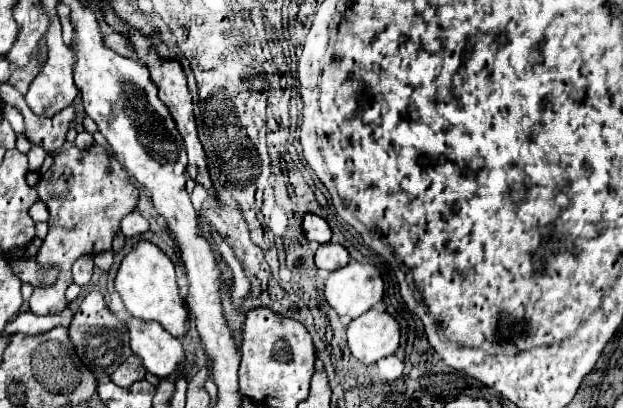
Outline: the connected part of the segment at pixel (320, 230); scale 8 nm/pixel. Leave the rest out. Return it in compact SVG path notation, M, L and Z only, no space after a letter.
M306 214L302 228L304 228L304 234L306 234L306 238L308 238L310 242L326 244L326 242L330 242L330 238L332 238L332 230L330 230L330 226L326 224L326 220L320 218L320 216L316 216L316 214Z

